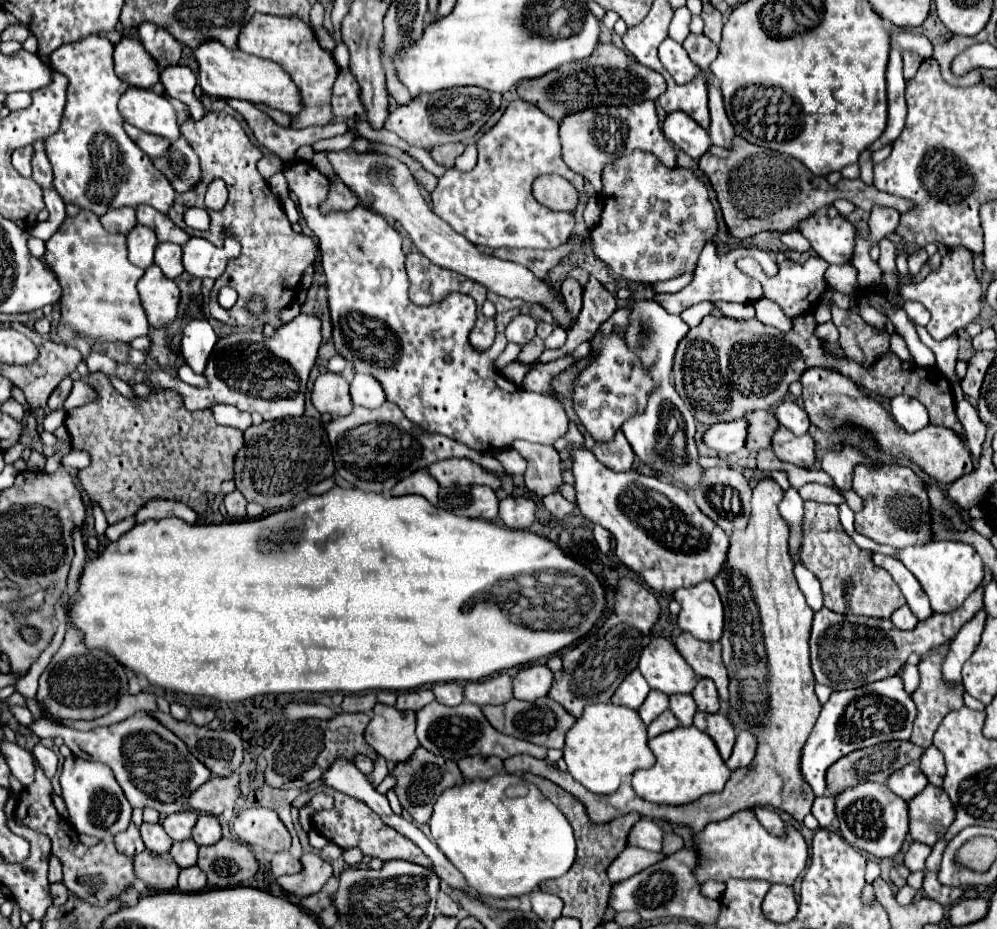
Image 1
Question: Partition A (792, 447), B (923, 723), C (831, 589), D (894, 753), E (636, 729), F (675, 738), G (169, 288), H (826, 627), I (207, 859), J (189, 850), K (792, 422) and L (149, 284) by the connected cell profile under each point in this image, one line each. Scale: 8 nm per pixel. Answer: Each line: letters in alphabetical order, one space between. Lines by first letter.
A
B
C
D
E
F
G L
H
I
J
K

